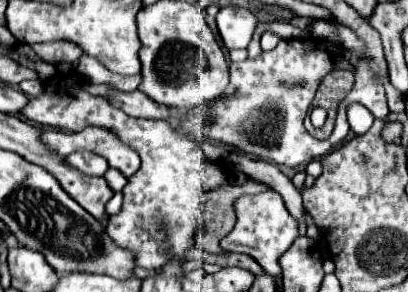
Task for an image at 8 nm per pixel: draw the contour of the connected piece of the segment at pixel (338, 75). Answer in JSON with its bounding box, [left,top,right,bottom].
[305,70,353,140]

